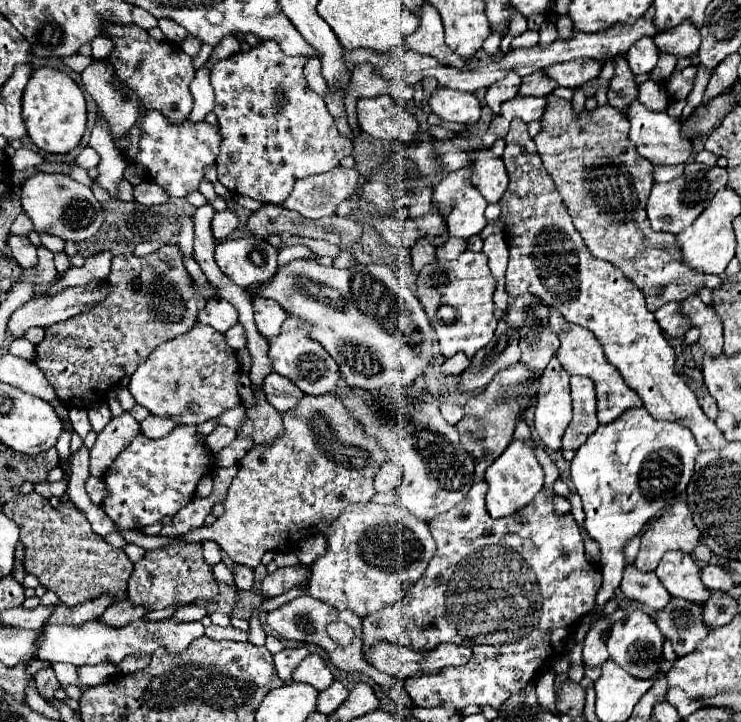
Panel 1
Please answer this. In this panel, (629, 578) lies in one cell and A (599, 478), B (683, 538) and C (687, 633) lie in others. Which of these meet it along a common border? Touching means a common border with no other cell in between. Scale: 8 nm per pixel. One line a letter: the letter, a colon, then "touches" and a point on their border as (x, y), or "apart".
A: touches (622, 576)
B: touches (641, 571)
C: touches (664, 609)

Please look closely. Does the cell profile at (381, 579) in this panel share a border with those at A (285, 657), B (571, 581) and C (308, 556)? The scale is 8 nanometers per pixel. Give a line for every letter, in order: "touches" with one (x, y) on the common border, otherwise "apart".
A: apart
B: touches (416, 581)
C: touches (324, 553)

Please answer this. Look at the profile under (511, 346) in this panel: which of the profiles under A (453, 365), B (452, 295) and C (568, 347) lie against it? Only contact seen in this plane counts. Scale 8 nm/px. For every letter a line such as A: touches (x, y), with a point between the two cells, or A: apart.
A: touches (466, 369)
B: touches (489, 342)
C: apart

